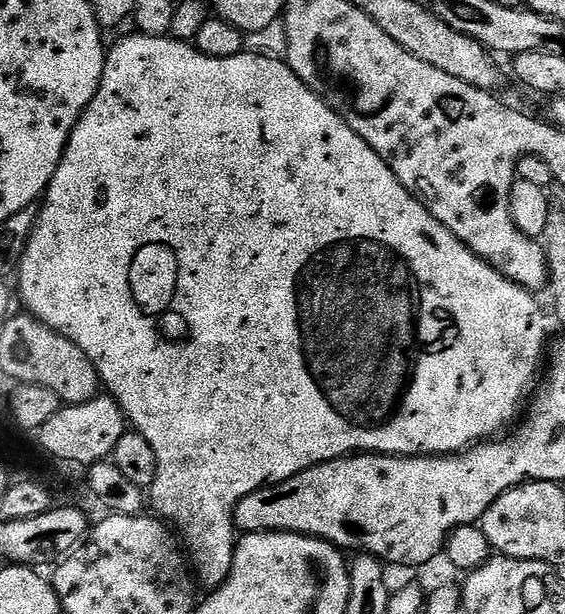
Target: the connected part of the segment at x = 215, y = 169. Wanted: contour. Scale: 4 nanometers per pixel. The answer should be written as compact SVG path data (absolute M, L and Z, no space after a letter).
M138 31L132 32L132 34L132 37L121 38L112 49L110 46L106 50L103 74L101 75L101 83L97 87L97 95L89 103L89 107L85 107L85 111L79 116L79 121L71 132L71 138L67 141L61 163L57 167L53 179L47 184L47 192L43 194L41 204L38 206L39 217L35 221L31 238L25 247L23 257L19 261L17 270L19 293L17 289L17 297L18 300L19 297L23 300L23 305L27 308L24 310L30 316L36 317L38 321L45 323L53 331L65 335L65 339L77 343L77 347L81 347L81 351L85 351L89 363L93 363L106 392L114 397L117 404L123 408L123 415L133 426L134 432L140 433L145 439L149 439L149 447L153 447L153 451L157 455L157 479L149 490L150 504L151 501L155 504L156 510L154 509L154 512L164 522L174 526L181 537L181 532L183 532L184 538L182 537L182 540L185 545L185 540L187 540L188 546L186 545L186 548L189 550L189 561L193 566L194 576L202 588L204 585L204 590L210 591L218 589L220 585L225 583L225 579L233 567L233 555L237 544L235 508L241 499L245 499L245 495L249 495L258 489L264 489L266 485L276 485L278 481L289 479L314 465L320 465L326 461L336 461L338 457L365 453L381 453L392 457L450 455L464 452L470 449L472 445L494 438L500 431L506 430L520 416L521 406L524 404L525 398L536 388L535 376L539 373L539 364L542 361L544 364L545 350L549 345L549 340L547 341L547 317L543 314L538 299L535 298L538 296L532 290L523 289L517 283L513 283L508 277L501 275L494 269L489 262L482 261L472 249L465 247L465 243L461 243L461 239L457 239L457 235L453 235L453 231L449 231L449 227L440 223L400 183L397 175L393 175L393 171L385 163L385 159L381 159L381 155L377 155L377 151L373 151L373 147L369 147L369 143L365 143L365 139L361 139L361 135L357 135L357 131L353 131L353 127L349 127L349 123L345 123L343 116L335 112L324 98L314 93L288 67L286 60L277 57L262 57L246 51L233 55L229 59L213 59L196 49L194 44L177 41L170 35L150 37Z

